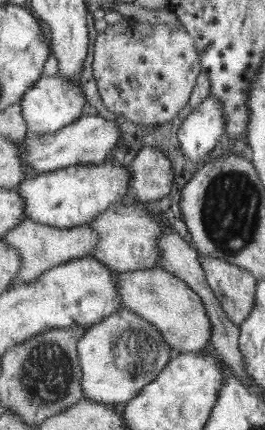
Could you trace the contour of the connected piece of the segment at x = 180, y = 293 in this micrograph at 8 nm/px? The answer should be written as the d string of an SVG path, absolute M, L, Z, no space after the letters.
M157 266L152 269L118 273L118 281L122 306L154 323L177 353L198 353L211 342L214 325L210 320L209 311L206 310L201 294L185 279Z

